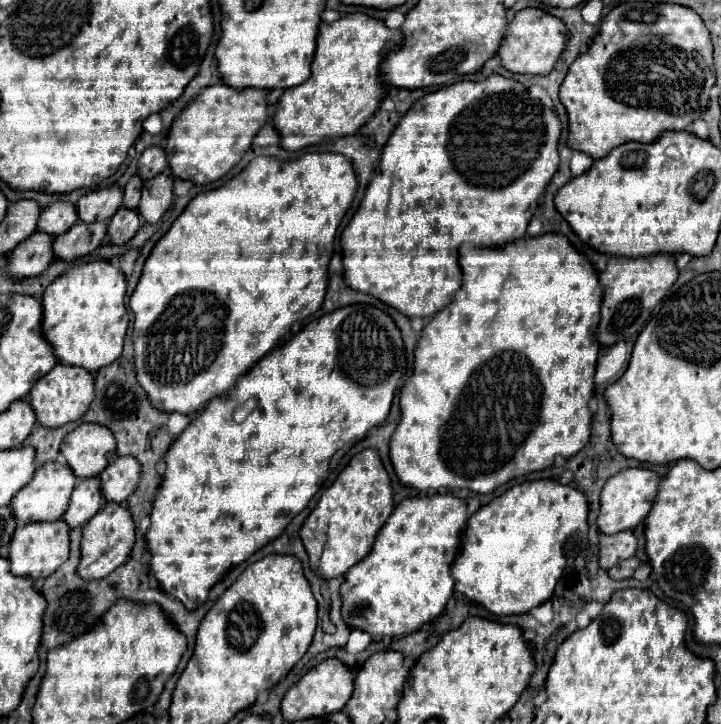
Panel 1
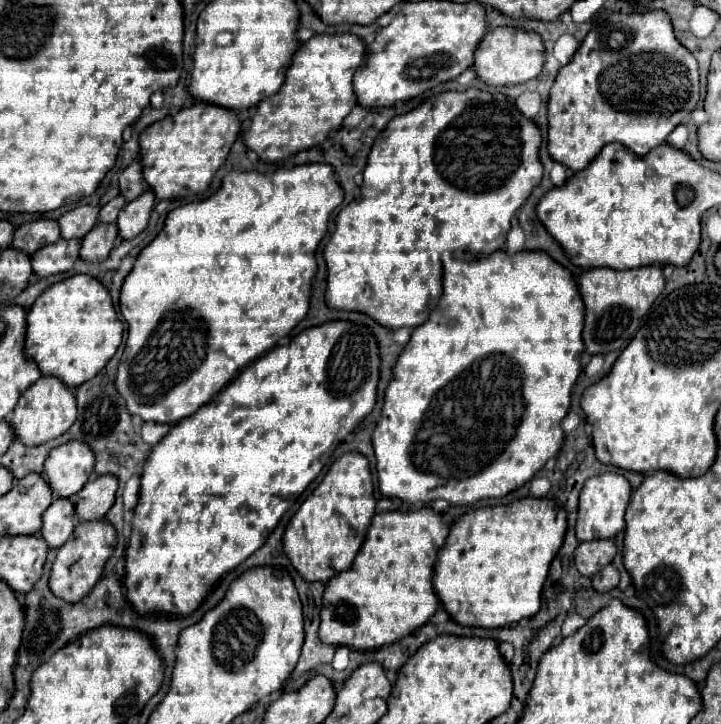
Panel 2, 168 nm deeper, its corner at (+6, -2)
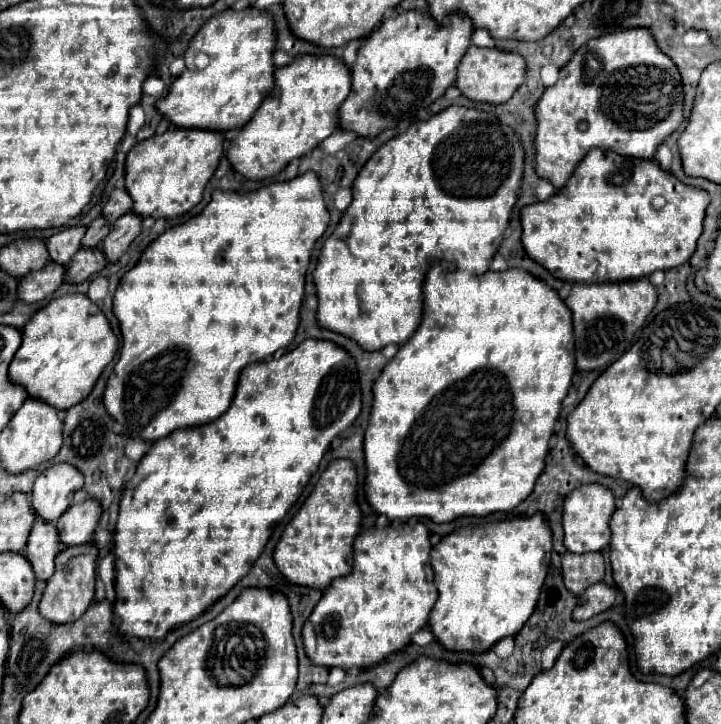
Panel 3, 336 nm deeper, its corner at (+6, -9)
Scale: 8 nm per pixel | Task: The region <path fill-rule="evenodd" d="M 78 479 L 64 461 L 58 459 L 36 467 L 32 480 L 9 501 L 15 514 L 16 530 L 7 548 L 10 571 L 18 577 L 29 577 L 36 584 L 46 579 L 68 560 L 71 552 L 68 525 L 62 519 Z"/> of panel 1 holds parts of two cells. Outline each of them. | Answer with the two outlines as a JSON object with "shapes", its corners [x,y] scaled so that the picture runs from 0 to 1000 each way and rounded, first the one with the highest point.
{"shapes":[[[[83,634],[53,642],[44,663],[12,692],[12,699],[17,710],[21,710],[22,721],[26,724],[72,721],[86,715],[107,666],[105,657],[98,653],[97,646],[93,646],[93,641]]],[[[83,715],[72,721],[25,722],[10,757],[10,771],[19,794],[44,798],[53,807],[94,773],[96,762],[98,749],[94,725]]]]}

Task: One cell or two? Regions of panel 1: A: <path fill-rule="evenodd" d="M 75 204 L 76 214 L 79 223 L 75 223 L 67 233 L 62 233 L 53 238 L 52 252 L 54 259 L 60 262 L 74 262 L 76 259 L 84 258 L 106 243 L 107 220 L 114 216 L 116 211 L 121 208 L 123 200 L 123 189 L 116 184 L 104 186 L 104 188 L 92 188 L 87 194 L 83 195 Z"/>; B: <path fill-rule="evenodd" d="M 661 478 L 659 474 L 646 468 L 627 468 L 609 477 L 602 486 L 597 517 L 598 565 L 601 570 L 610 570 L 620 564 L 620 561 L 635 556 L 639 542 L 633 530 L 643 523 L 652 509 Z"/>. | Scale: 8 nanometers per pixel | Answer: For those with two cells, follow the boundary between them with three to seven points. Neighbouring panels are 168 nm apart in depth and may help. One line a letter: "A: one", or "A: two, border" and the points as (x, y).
A: two, border (106, 221), (92, 222), (79, 222)
B: two, border (632, 530), (624, 529), (612, 534), (599, 534)

